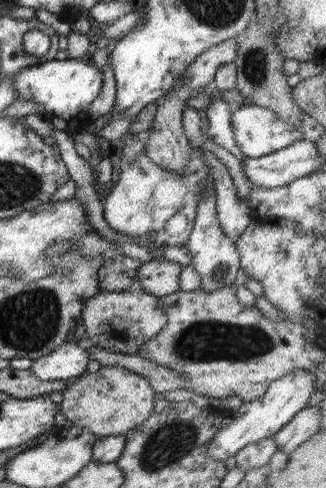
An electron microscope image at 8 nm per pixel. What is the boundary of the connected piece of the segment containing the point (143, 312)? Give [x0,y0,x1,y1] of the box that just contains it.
[81,290,167,355]

